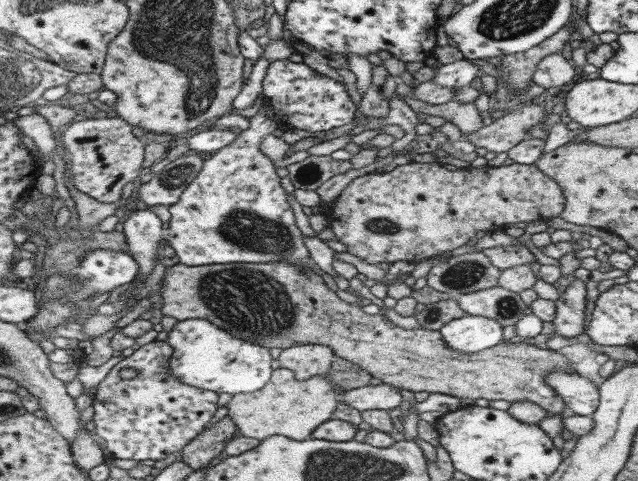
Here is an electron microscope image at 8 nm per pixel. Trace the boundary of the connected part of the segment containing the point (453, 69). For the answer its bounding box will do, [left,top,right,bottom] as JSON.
[426,56,482,88]

